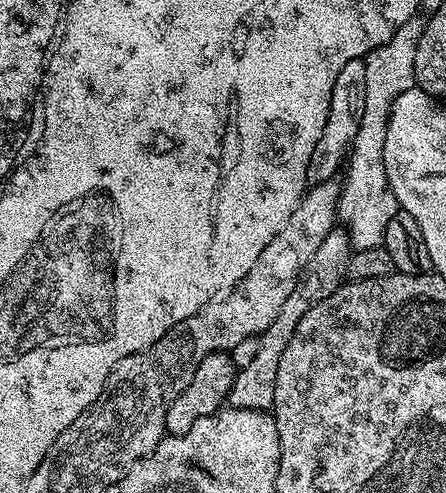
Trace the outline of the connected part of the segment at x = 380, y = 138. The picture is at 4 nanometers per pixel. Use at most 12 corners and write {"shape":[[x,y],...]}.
{"shape":[[425,21],[363,57],[366,98],[338,209],[353,249],[398,210],[382,146],[392,100],[417,87]]}

